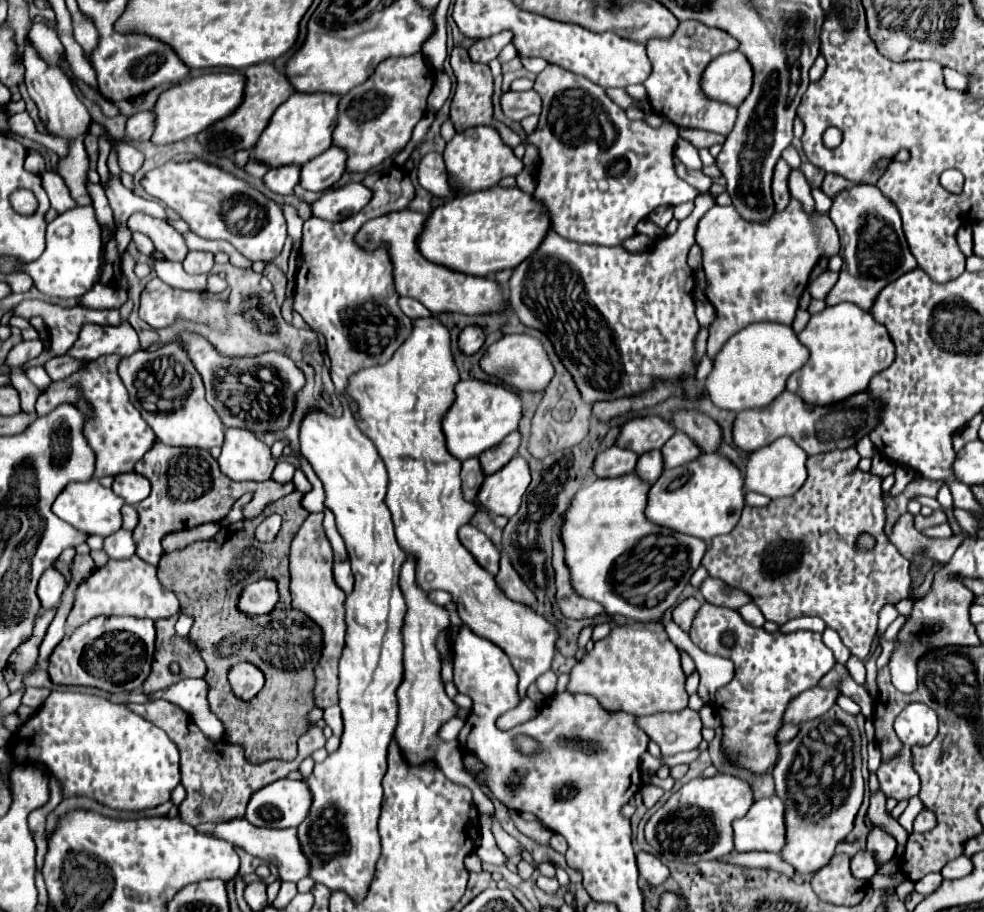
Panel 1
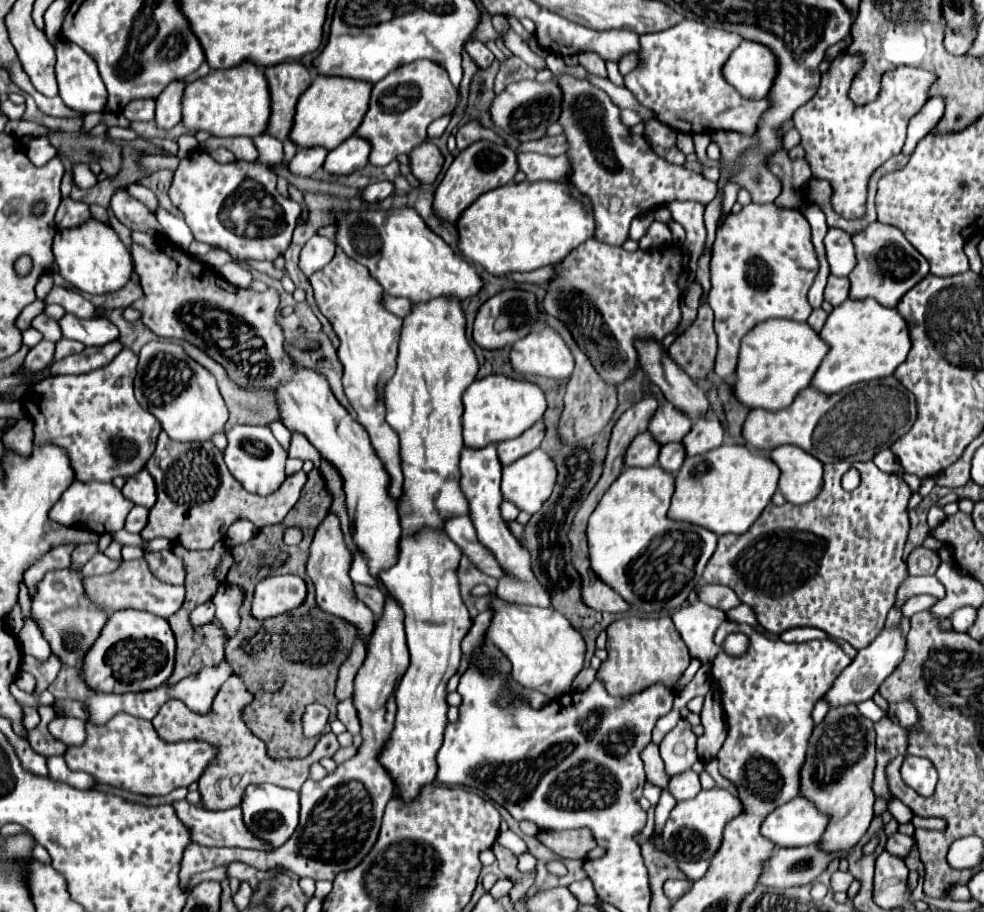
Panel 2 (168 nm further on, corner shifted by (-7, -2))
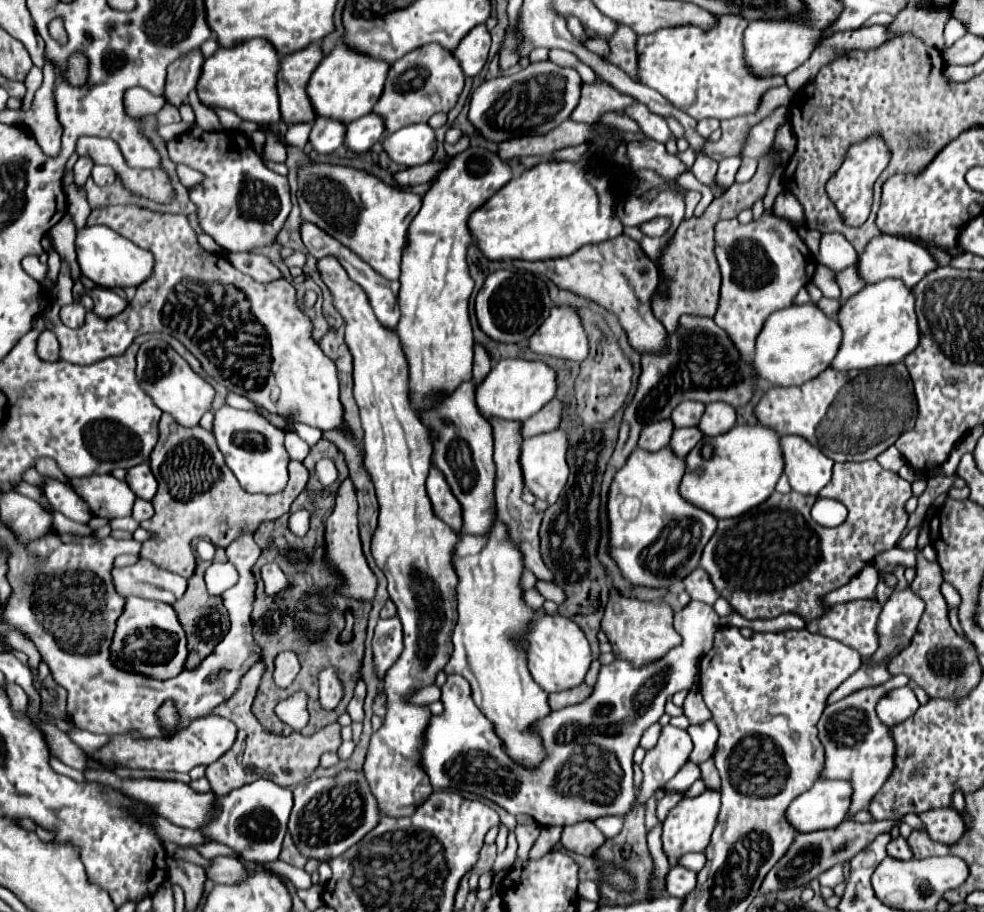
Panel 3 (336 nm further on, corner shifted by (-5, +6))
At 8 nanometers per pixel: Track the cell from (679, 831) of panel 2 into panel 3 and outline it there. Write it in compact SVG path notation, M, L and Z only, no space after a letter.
M707 790L697 798L685 798L681 800L665 818L665 828L663 828L663 852L669 858L669 864L675 866L679 864L679 858L683 854L689 852L705 852L709 840L711 840L711 832L715 828L717 822L717 814L719 814L719 792Z

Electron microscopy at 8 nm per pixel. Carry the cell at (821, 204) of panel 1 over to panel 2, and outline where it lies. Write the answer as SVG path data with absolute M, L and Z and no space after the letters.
M829 228L825 236L825 250L833 276L847 276L855 268L855 252L849 234L839 228Z

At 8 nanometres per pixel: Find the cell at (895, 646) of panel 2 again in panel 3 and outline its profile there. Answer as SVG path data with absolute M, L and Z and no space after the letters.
M911 588L893 590L879 616L877 630L881 640L879 650L875 652L877 660L881 660L883 656L887 658L895 648L903 650L905 646L909 646L923 610L925 602Z

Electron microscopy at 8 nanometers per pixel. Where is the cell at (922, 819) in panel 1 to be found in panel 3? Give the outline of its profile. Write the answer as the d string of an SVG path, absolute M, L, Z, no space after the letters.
M953 808L929 810L919 814L919 818L925 822L929 836L933 836L933 842L955 844L955 840L965 834L965 824Z

